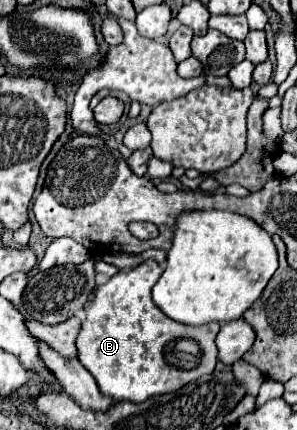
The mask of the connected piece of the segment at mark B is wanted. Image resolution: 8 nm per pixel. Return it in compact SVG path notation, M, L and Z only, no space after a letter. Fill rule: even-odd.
M148 259L140 263L138 267L130 269L128 273L118 271L114 277L110 277L108 283L94 289L94 297L90 305L86 307L86 319L80 325L80 333L76 339L78 349L78 361L92 373L96 379L100 391L104 395L110 395L114 401L146 401L148 397L156 393L172 393L190 381L196 381L202 375L210 375L218 361L218 349L216 349L216 335L220 331L220 325L216 321L210 321L206 325L184 325L170 317L166 317L152 301L152 285L158 281L162 273L162 265L158 265L154 259Z

